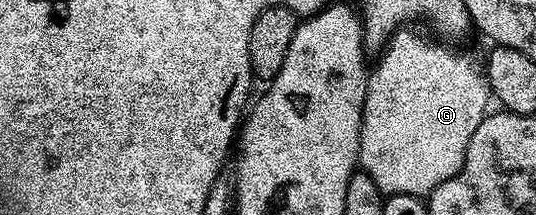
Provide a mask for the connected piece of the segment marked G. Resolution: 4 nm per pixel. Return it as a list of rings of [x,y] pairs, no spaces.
[[[406,26],[394,32],[380,53],[381,61],[372,65],[361,111],[359,164],[385,196],[411,194],[425,198],[440,184],[447,182],[447,178],[459,174],[467,158],[471,134],[479,130],[479,122],[483,122],[490,111],[491,93],[478,61],[476,64],[467,53],[453,53],[445,45],[448,43],[428,40],[413,30]]]

